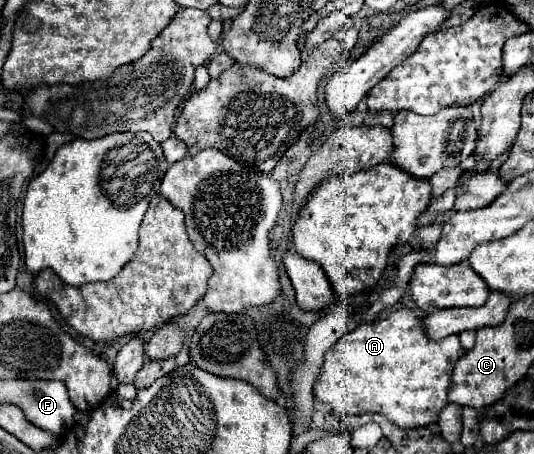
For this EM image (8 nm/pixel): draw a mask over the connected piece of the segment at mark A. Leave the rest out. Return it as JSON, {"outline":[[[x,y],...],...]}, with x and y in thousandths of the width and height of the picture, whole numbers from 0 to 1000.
{"outline":[[[738,683],[723,700],[700,709],[674,709],[670,722],[644,736],[610,775],[603,824],[588,846],[588,877],[614,890],[629,916],[708,907],[727,916],[749,943],[801,938],[820,925],[824,903],[839,890],[846,811],[869,775],[873,771],[861,762],[858,740],[839,740],[831,749],[801,749],[775,683]]]}

